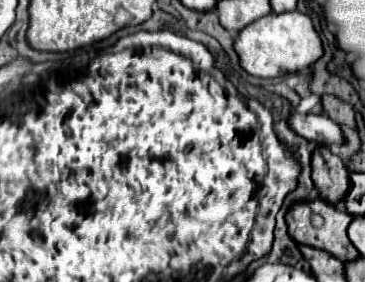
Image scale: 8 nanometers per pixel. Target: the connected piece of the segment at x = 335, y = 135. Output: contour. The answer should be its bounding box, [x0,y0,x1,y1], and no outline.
[290,112,346,148]

